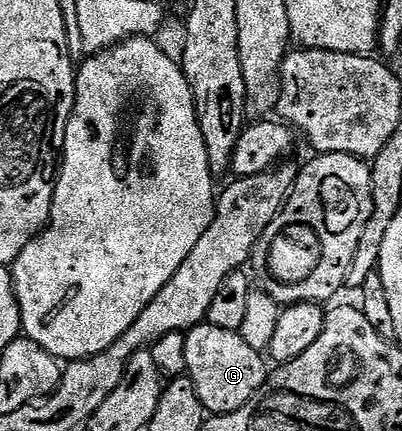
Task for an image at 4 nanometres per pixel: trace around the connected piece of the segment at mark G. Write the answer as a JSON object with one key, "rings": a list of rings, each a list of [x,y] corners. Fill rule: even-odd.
{"rings":[[[207,324],[193,326],[187,331],[186,371],[209,415],[229,414],[242,408],[260,390],[266,381],[265,355],[250,348],[244,337],[234,330],[214,328]]]}

